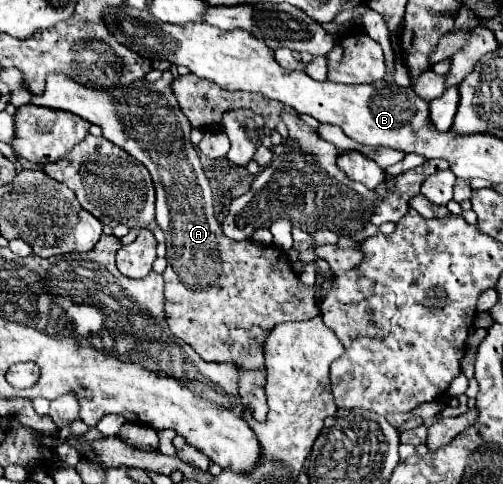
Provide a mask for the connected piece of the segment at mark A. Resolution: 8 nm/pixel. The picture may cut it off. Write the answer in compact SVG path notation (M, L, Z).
M165 70L161 80L149 84L147 80L133 82L131 86L117 90L95 90L77 84L75 80L49 74L43 96L33 96L33 104L59 108L73 112L91 124L103 128L103 136L115 146L123 148L127 154L137 158L149 172L155 184L156 203L155 220L167 238L167 268L165 278L165 312L169 330L189 344L203 360L207 362L235 362L237 370L265 370L265 340L267 332L273 330L279 322L307 320L319 314L317 296L314 287L304 286L295 274L289 256L279 250L275 244L255 244L251 240L231 240L223 234L219 218L213 206L213 194L209 180L199 162L197 150L189 140L191 128L185 114L179 110L179 104L171 92L171 72Z

